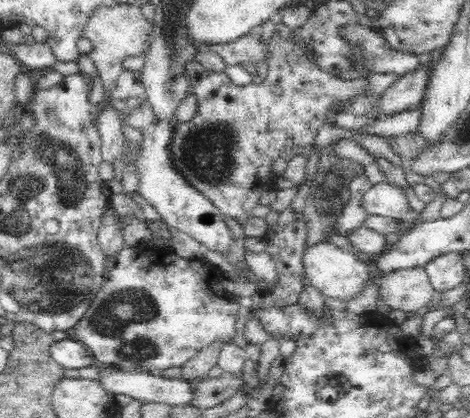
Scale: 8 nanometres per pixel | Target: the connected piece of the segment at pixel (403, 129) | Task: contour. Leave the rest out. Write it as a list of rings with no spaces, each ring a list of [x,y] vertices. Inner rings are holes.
[[[422,104],[415,105],[413,110],[403,110],[391,115],[385,115],[381,121],[366,127],[359,133],[378,135],[384,138],[396,139],[415,134],[422,118]]]

